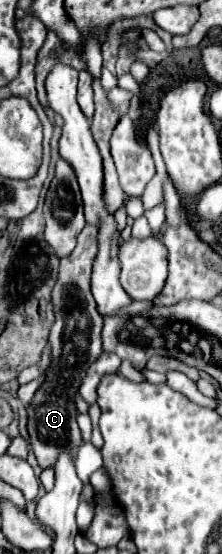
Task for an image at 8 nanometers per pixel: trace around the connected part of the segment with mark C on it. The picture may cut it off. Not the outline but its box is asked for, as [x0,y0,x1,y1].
[28,225,102,467]

